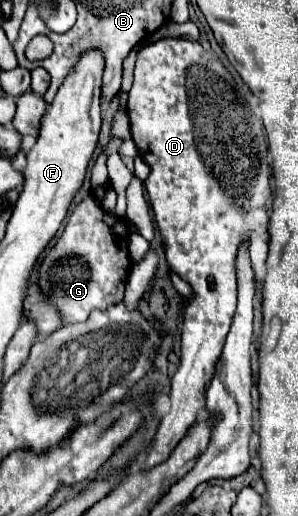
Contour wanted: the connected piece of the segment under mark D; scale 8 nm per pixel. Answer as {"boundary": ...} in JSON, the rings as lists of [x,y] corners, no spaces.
{"boundary":[[[162,39],[142,47],[136,59],[134,85],[128,93],[126,111],[138,153],[150,165],[150,175],[144,181],[144,187],[148,191],[154,219],[162,237],[166,263],[172,273],[180,275],[194,289],[194,299],[188,301],[184,309],[180,367],[172,377],[170,393],[172,407],[160,419],[152,449],[144,461],[144,467],[152,469],[154,465],[168,459],[170,451],[174,451],[190,425],[200,417],[200,411],[204,411],[204,393],[222,353],[224,339],[236,309],[234,261],[238,255],[238,245],[242,245],[242,237],[246,237],[246,243],[252,239],[268,241],[272,171],[262,125],[254,123],[244,97],[238,93],[236,83],[222,61],[212,51],[204,51],[198,41]]]}

